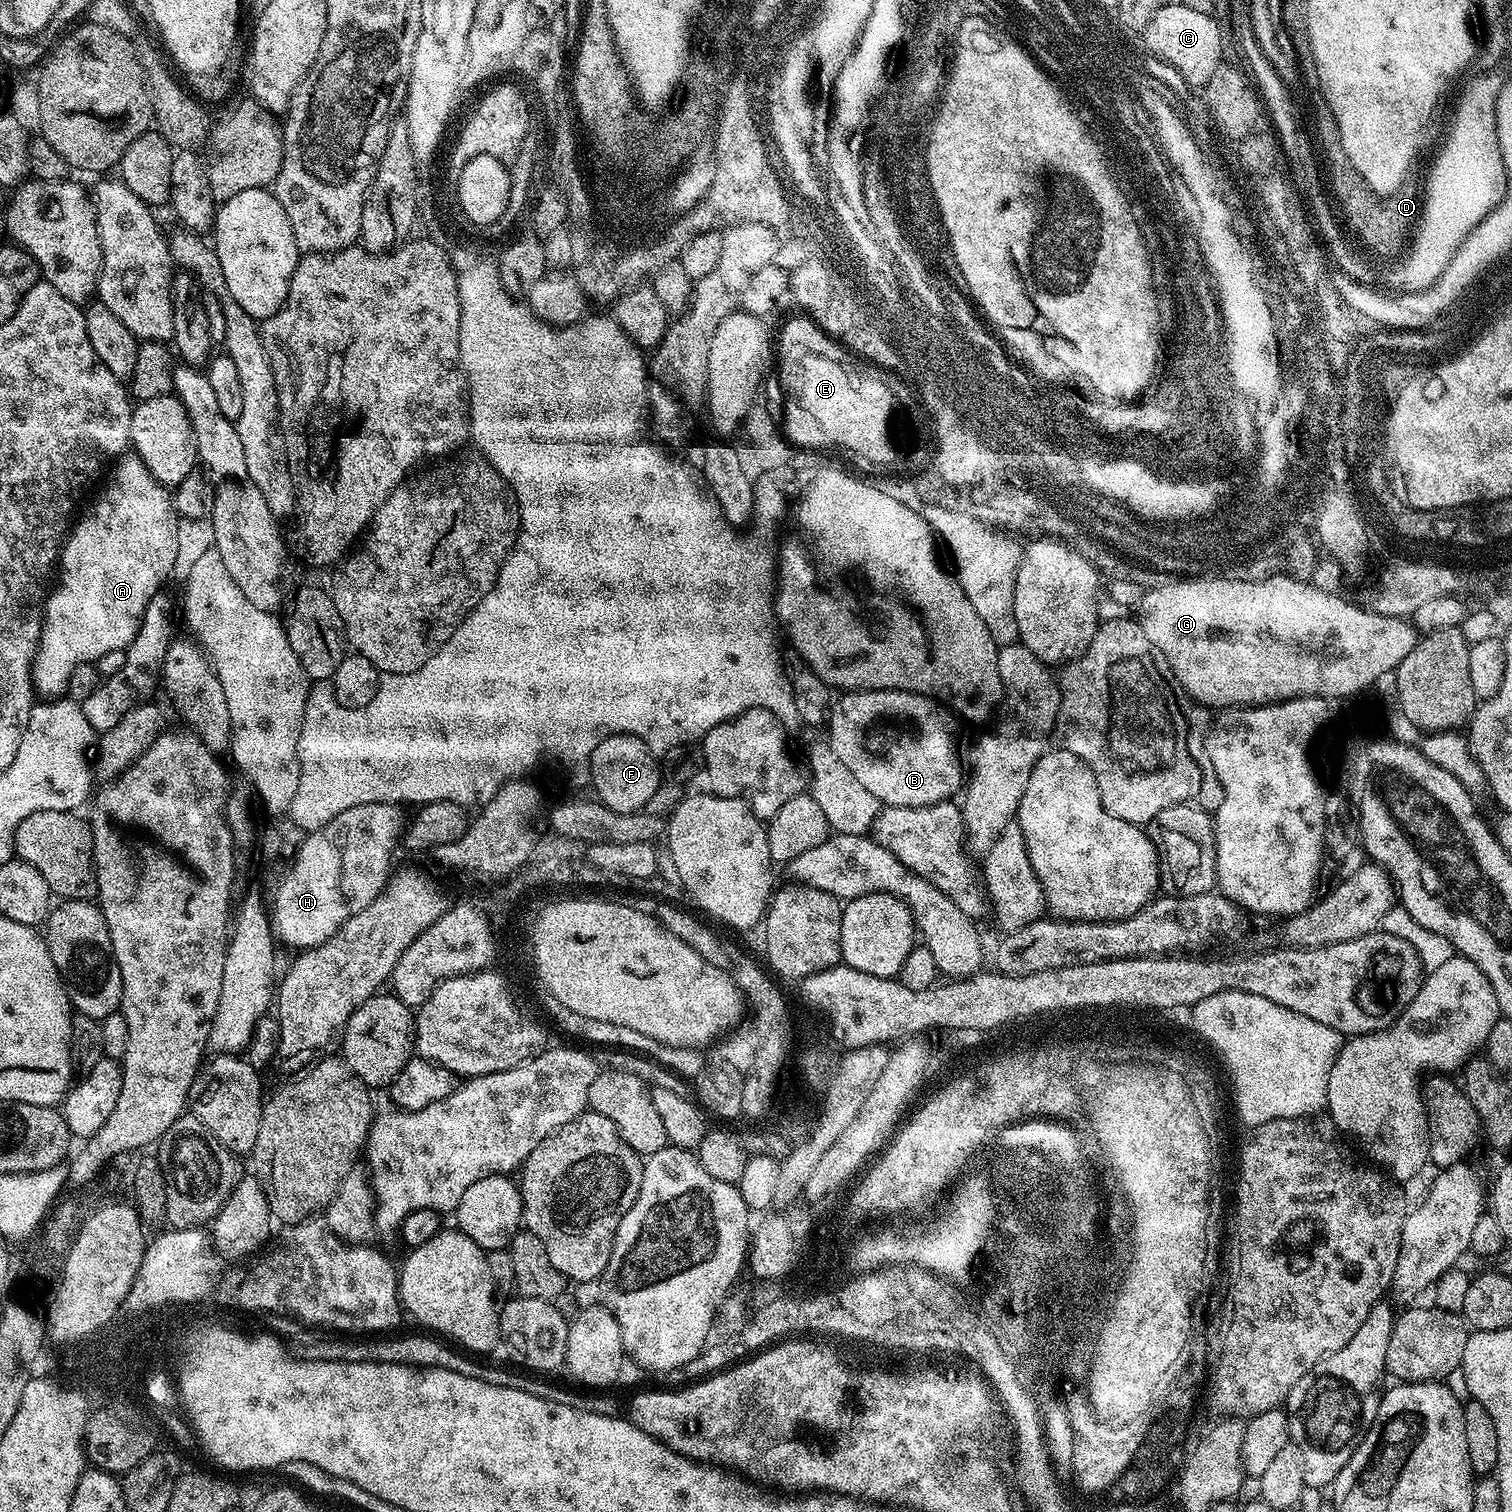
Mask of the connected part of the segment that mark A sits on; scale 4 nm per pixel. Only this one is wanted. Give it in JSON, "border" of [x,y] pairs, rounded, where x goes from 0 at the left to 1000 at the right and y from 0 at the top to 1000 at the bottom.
{"border":[[[83,300],[76,305],[75,309],[77,309],[77,310],[75,311],[74,315],[72,316],[71,321],[69,323],[69,326],[64,329],[63,334],[62,334],[53,345],[51,343],[49,349],[46,351],[42,358],[42,362],[40,363],[38,383],[36,384],[36,386],[38,386],[37,390],[36,390],[36,386],[34,391],[31,392],[30,396],[28,400],[26,426],[24,428],[24,436],[21,437],[21,454],[26,460],[27,458],[29,462],[39,461],[40,460],[39,458],[44,454],[45,449],[48,447],[48,444],[49,444],[52,439],[62,438],[71,433],[74,433],[77,431],[79,432],[80,430],[84,429],[85,425],[90,421],[90,417],[92,417],[95,410],[95,404],[99,398],[99,396],[102,396],[102,393],[106,391],[106,390],[109,388],[108,386],[110,386],[110,384],[112,385],[114,381],[116,367],[118,366],[118,353],[116,353],[118,341],[115,338],[115,331],[112,327],[112,323],[103,318],[102,313],[99,313],[99,311],[95,308],[93,302]]]}

